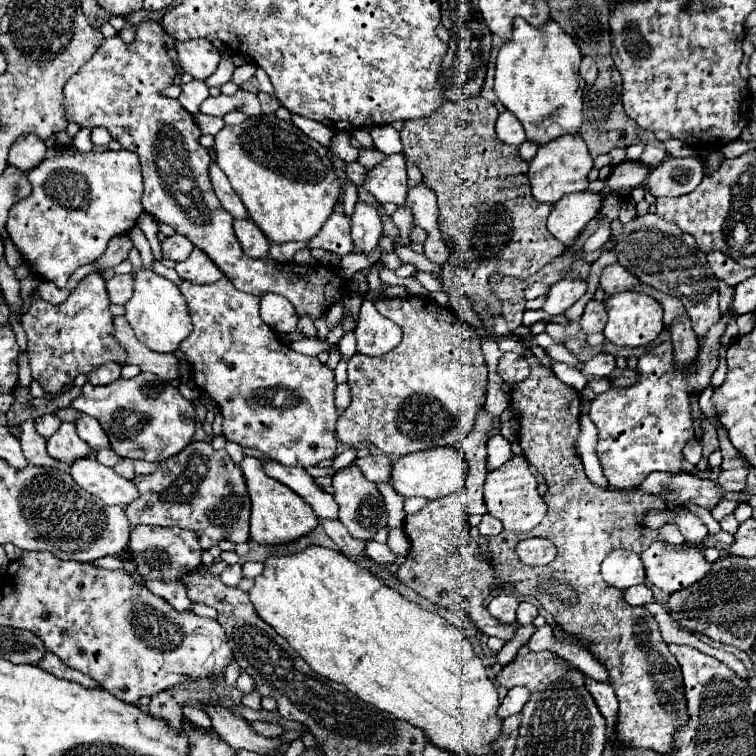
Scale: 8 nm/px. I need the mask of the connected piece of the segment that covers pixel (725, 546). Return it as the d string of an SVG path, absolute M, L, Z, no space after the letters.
M720 531L720 533L716 533L716 535L708 535L708 537L702 541L702 545L704 545L704 547L716 547L716 549L720 549L722 553L728 553L732 541L734 541L734 535L726 533L726 531Z

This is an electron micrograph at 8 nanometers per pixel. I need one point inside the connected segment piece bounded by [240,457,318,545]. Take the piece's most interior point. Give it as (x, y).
(278, 515)

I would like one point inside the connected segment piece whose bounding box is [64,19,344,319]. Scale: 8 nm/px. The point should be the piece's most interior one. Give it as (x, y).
(121, 88)

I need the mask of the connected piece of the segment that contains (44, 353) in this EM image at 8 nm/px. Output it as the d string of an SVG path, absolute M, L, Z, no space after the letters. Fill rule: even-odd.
M90 273L86 275L78 287L70 293L70 297L60 303L60 305L52 305L44 299L34 299L30 309L22 315L22 327L28 335L28 359L30 359L30 369L32 369L32 379L36 379L44 391L56 393L60 391L64 385L70 385L76 375L80 373L90 373L96 367L110 363L110 361L120 361L124 357L122 347L114 341L110 329L112 329L112 315L108 311L108 293L106 293L106 283L102 279L100 273Z

